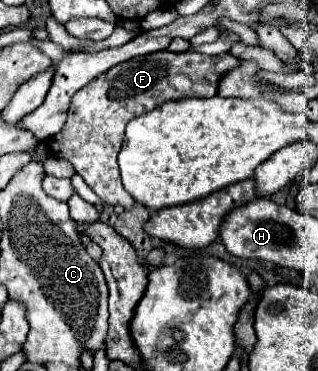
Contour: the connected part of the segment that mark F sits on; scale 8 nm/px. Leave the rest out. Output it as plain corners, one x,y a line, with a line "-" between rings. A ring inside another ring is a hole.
167,49
123,61
117,67
111,67
101,77
97,77
95,83
83,87
79,93
73,95
65,127
55,137
49,139
51,153
59,159
67,159
75,167
75,171
85,179
85,183
99,195
103,203
131,209
135,199
123,189
119,165
117,165
117,153
121,151
121,141
127,123
165,101
181,99
183,95
187,95
177,91
167,81
171,73
185,73
191,77
193,89
189,95
215,97
219,89
219,81
237,65
239,59
233,57
231,53
205,55
197,51
173,53

